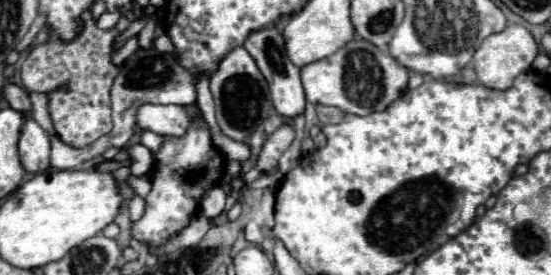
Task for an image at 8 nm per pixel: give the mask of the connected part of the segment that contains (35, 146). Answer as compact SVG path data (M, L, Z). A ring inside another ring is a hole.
M27 119L21 127L19 157L21 165L29 173L41 173L49 169L49 143L51 135L33 119Z

